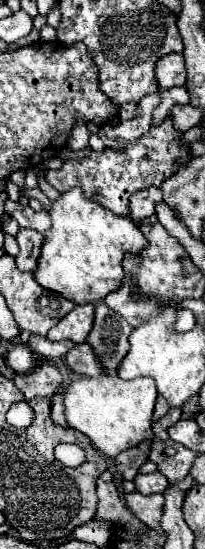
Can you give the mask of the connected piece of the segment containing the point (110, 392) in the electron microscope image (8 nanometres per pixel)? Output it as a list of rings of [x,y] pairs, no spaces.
[[[83,376],[67,388],[63,404],[69,426],[89,436],[99,452],[103,452],[109,458],[115,458],[123,450],[129,450],[145,440],[153,440],[151,418],[155,398],[157,388],[151,378],[135,378],[125,382],[119,376],[97,376],[97,378]]]

